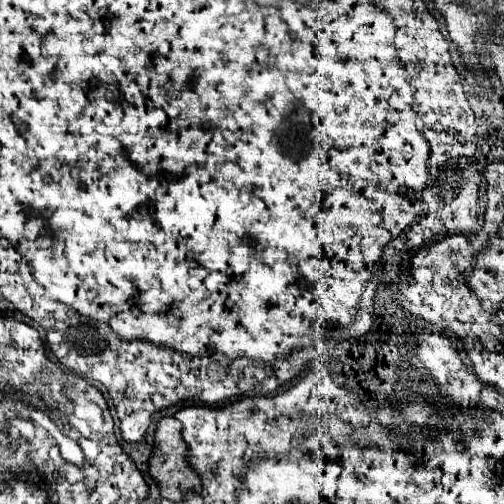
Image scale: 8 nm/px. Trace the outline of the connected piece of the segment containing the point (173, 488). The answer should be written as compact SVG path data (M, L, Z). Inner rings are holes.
M164 417L154 433L154 453L149 459L150 477L156 481L156 485L160 487L160 495L170 499L170 501L180 501L182 493L186 489L200 489L200 477L192 471L192 467L186 463L188 457L188 447L182 439L182 423L174 417Z

